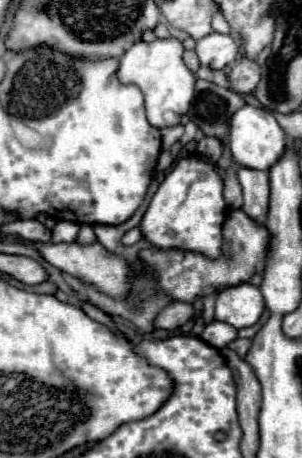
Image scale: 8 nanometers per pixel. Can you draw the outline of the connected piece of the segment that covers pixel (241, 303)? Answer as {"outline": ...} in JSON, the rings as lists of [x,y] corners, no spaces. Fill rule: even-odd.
{"outline":[[[242,282],[226,286],[216,298],[216,320],[228,322],[234,328],[254,326],[264,312],[264,298],[258,286]]]}

